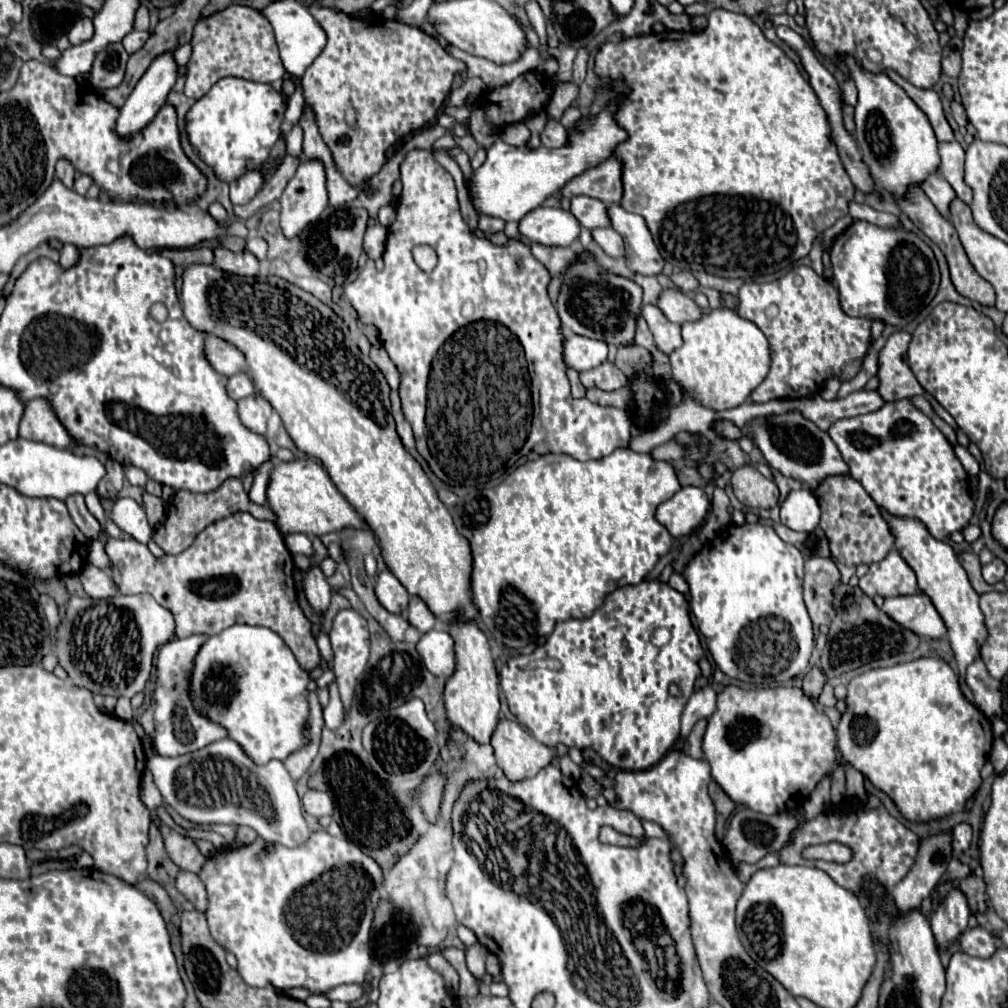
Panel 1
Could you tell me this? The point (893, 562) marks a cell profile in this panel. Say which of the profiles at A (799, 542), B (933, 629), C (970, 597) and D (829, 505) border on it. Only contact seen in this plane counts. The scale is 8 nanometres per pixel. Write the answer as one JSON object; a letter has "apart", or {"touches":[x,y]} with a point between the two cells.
{"A":"apart","B":{"touches":[900,594]},"C":{"touches":[909,566]},"D":{"touches":[882,558]}}

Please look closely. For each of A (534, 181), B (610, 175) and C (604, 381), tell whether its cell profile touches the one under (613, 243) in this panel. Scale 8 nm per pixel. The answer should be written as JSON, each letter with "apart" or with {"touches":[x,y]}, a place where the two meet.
{"A":"apart","B":"apart","C":"apart"}

